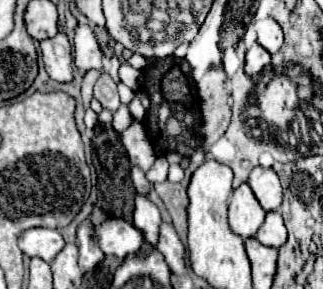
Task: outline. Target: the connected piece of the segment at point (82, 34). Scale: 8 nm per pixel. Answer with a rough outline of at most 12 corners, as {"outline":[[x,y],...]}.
{"outline":[[79,25],[73,37],[75,67],[103,67],[93,29]]}

